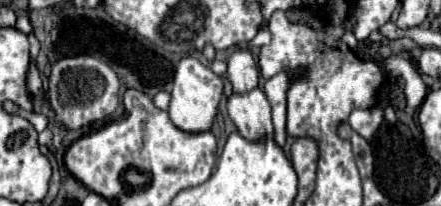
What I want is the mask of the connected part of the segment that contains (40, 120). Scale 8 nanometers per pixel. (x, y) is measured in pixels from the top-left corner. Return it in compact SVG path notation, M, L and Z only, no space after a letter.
M17 108L16 113L26 118L34 126L37 132L43 131L48 126L47 117L42 114L27 112L21 108Z

